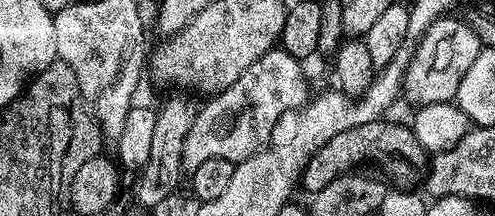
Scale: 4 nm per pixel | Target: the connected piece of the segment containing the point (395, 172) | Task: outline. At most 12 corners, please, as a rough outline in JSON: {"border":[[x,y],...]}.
{"border":[[410,125],[349,128],[301,173],[312,195],[338,174],[376,162],[396,187],[424,181],[427,151]]}

